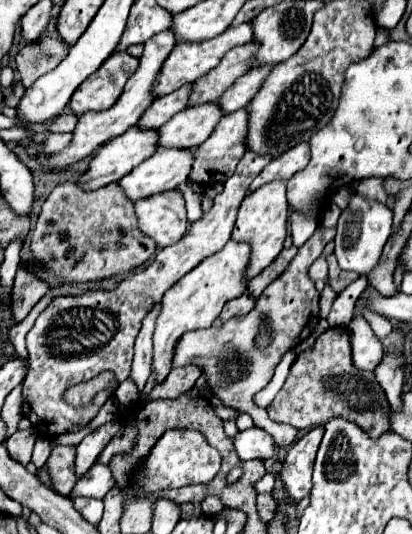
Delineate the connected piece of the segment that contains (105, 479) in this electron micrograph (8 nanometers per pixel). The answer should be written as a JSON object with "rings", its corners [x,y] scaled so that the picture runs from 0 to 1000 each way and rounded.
{"rings":[[[228,869],[199,899],[184,903],[175,929],[218,929],[218,933],[252,933],[262,918],[277,910],[277,891],[262,869]]]}

